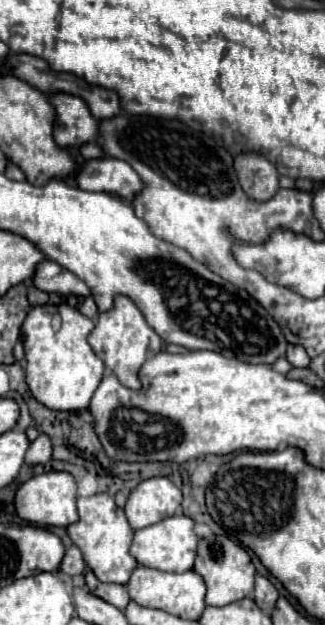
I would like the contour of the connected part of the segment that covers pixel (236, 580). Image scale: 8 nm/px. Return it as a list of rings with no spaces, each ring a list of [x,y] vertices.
[[[211,536],[199,540],[195,568],[197,574],[203,576],[207,584],[207,606],[227,606],[231,602],[237,602],[241,598],[253,596],[253,580],[255,580],[255,566],[251,562],[249,552],[235,544],[227,536]]]

